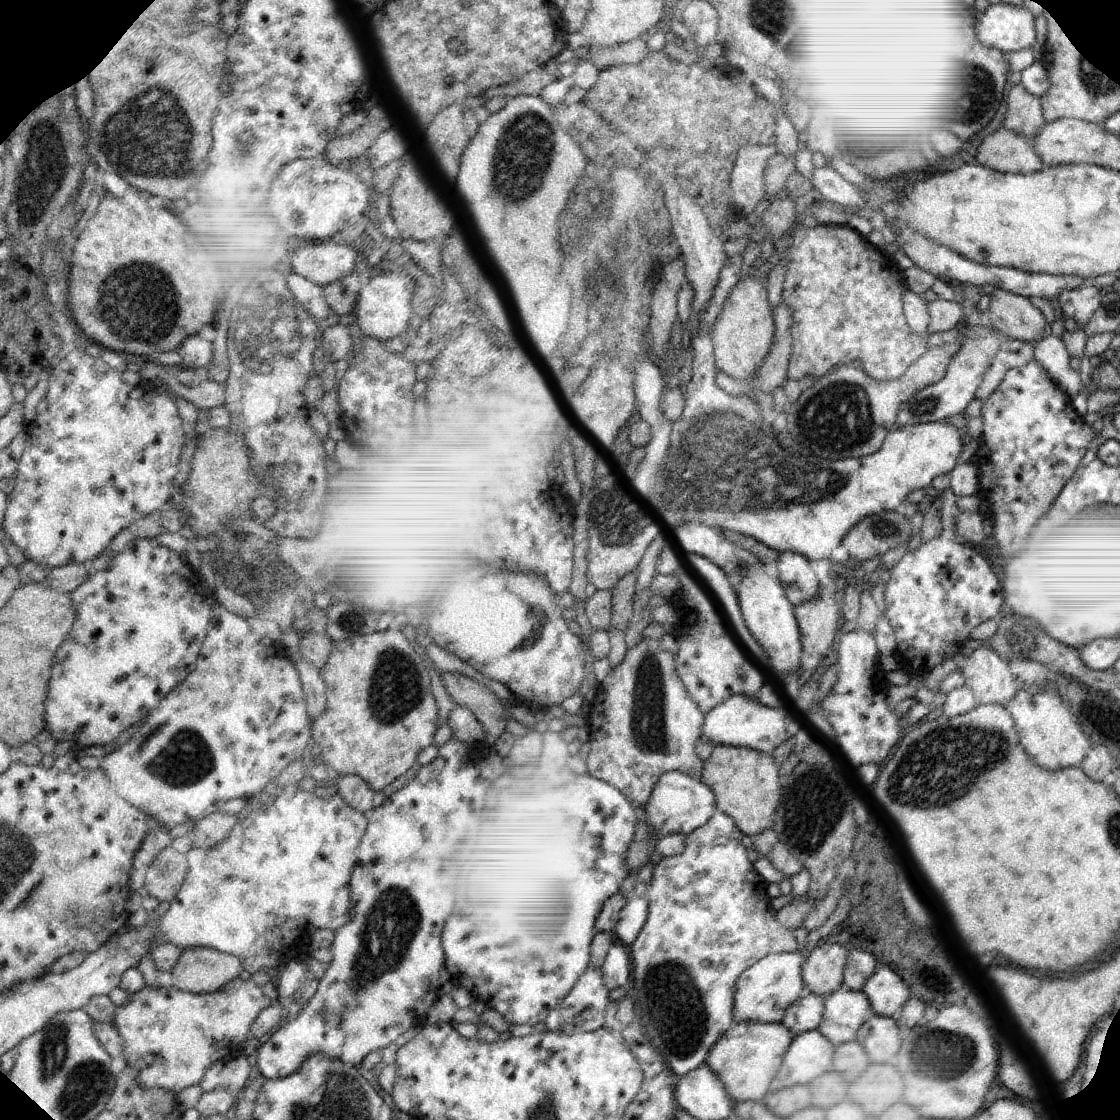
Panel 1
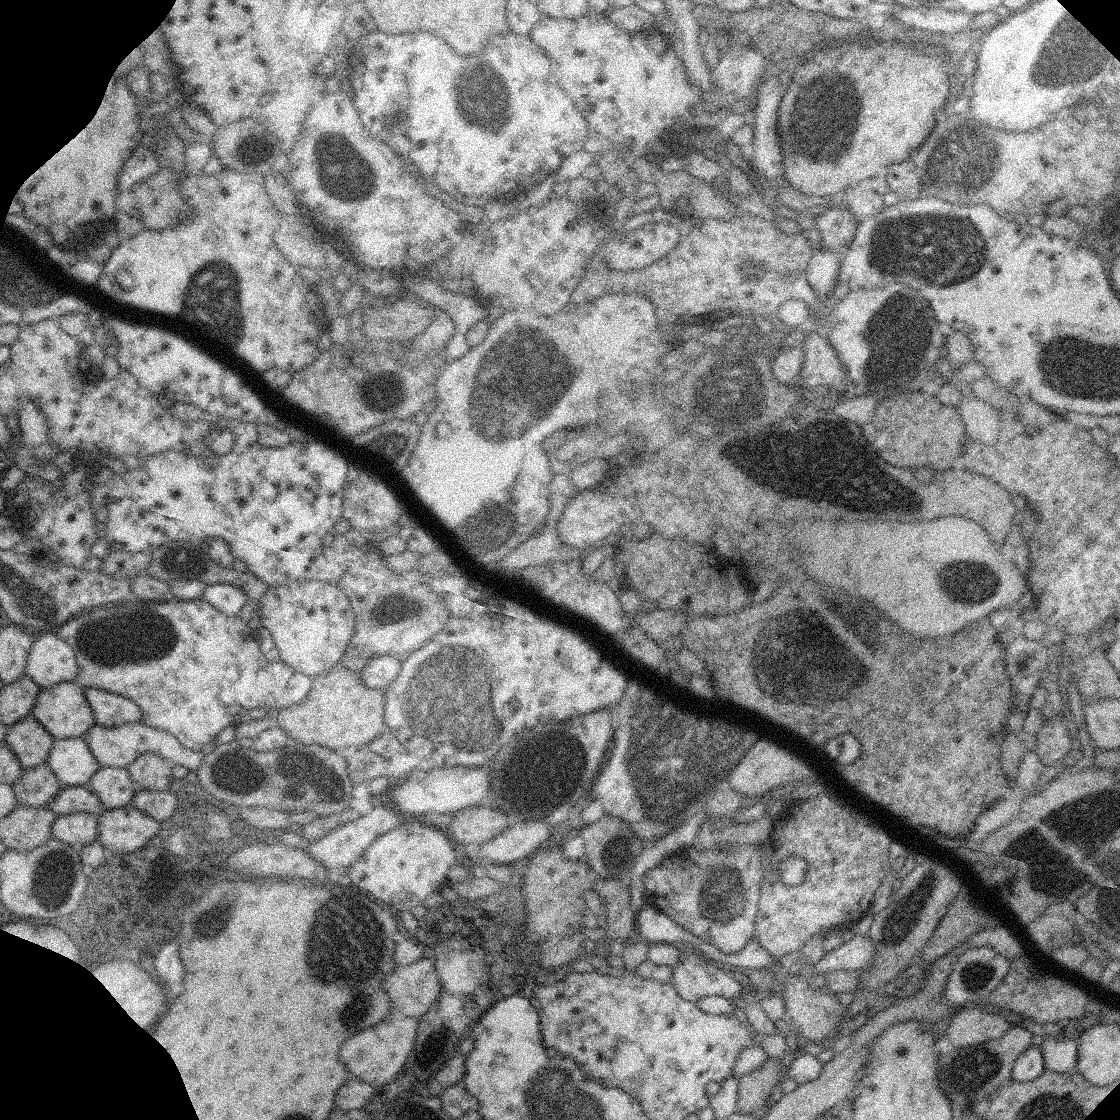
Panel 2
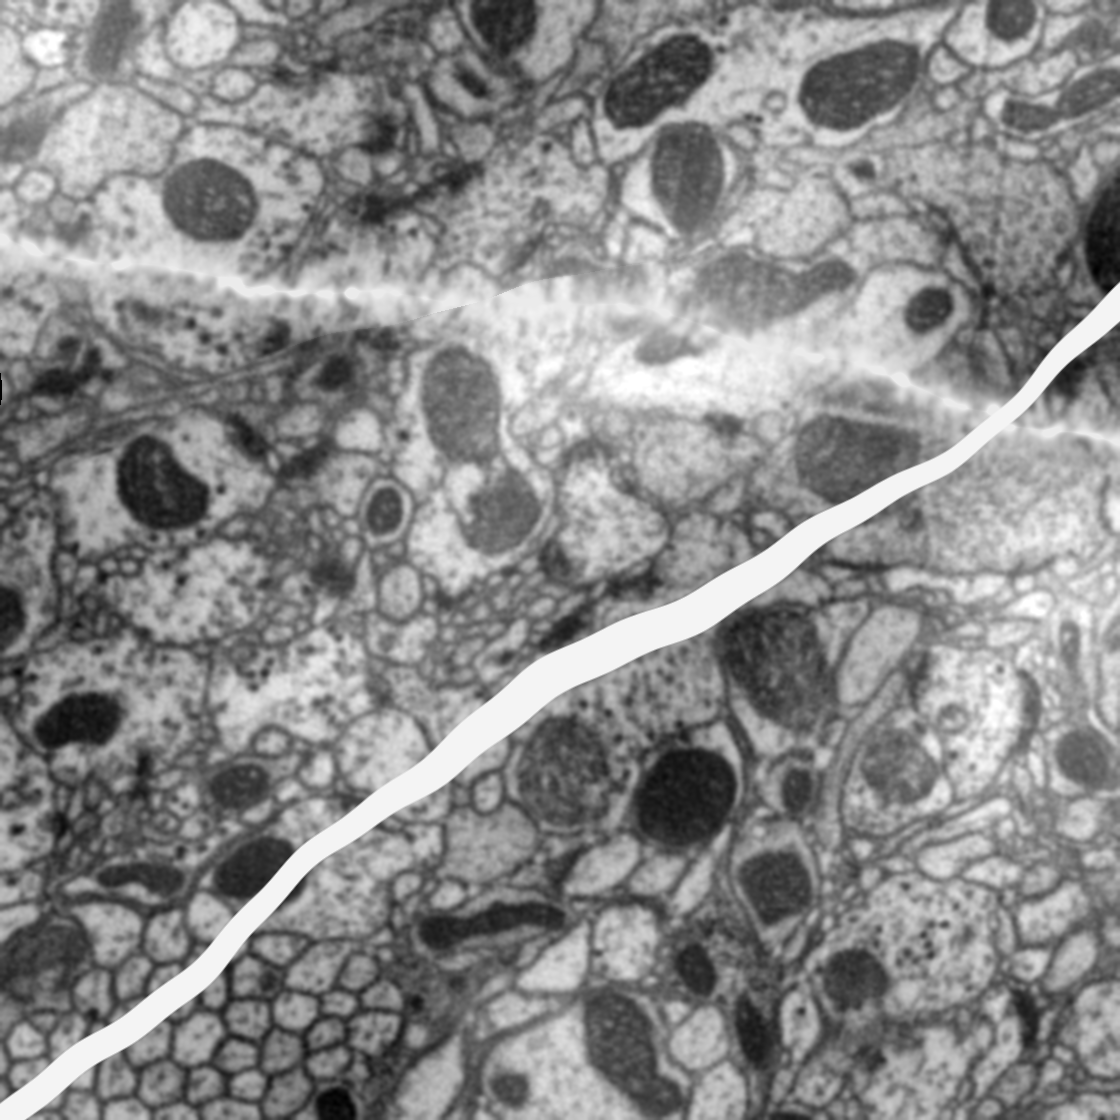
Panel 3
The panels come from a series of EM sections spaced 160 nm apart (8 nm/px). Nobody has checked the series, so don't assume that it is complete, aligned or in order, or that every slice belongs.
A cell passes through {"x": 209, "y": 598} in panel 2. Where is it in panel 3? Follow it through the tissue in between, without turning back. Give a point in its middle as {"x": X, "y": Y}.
{"x": 319, "y": 771}

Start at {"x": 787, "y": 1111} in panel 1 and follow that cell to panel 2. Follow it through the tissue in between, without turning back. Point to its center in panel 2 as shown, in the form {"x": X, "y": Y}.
{"x": 31, "y": 745}

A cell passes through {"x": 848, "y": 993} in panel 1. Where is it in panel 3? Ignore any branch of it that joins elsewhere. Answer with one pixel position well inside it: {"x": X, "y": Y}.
{"x": 335, "y": 1003}

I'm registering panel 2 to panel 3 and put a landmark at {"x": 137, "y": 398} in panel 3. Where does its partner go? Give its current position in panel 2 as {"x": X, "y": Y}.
{"x": 285, "y": 234}

